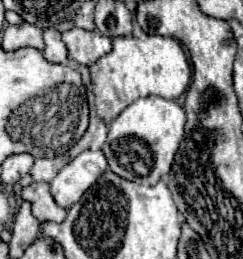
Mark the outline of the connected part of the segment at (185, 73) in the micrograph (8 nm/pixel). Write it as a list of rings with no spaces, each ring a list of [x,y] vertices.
[[[136,23],[136,37],[124,36],[114,38],[112,52],[102,56],[90,68],[90,78],[94,86],[96,114],[108,126],[124,108],[128,108],[134,100],[156,94],[166,100],[176,100],[184,94],[190,84],[190,66],[184,56],[182,44],[174,38],[150,35],[145,33]]]

